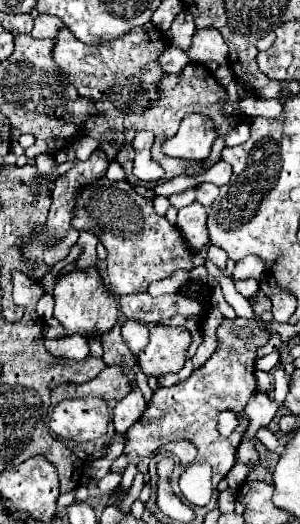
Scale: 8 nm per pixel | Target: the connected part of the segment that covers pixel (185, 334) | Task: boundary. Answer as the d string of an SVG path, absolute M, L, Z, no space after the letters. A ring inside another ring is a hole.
M152 326L150 342L140 350L138 362L146 376L176 374L186 362L186 350L190 346L190 332L186 328Z

